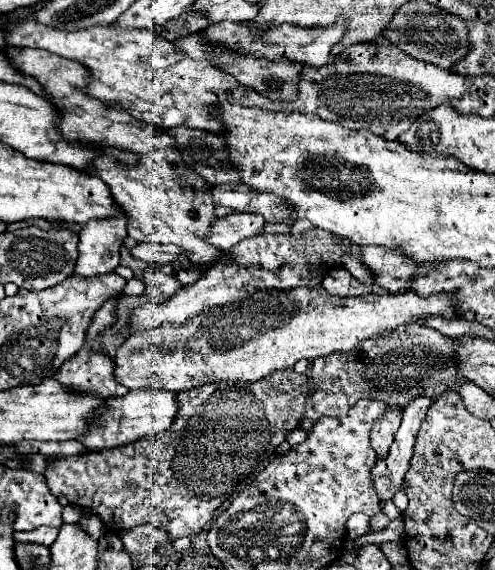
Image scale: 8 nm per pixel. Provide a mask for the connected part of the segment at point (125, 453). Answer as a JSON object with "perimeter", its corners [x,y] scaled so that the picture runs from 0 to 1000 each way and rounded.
{"perimeter":[[[594,646],[558,649],[545,663],[529,663],[521,670],[436,670],[392,684],[372,684],[360,688],[364,719],[352,744],[335,758],[291,765],[242,786],[174,793],[162,800],[117,800],[109,814],[93,818],[89,839],[113,874],[129,870],[145,888],[190,898],[222,937],[295,919],[335,930],[347,947],[368,940],[384,944],[424,919],[436,895],[477,874],[481,863],[489,863],[517,839],[517,832],[541,818],[541,807],[554,804],[558,786],[598,747],[606,747],[618,723],[618,695],[622,660],[598,656]]]}

